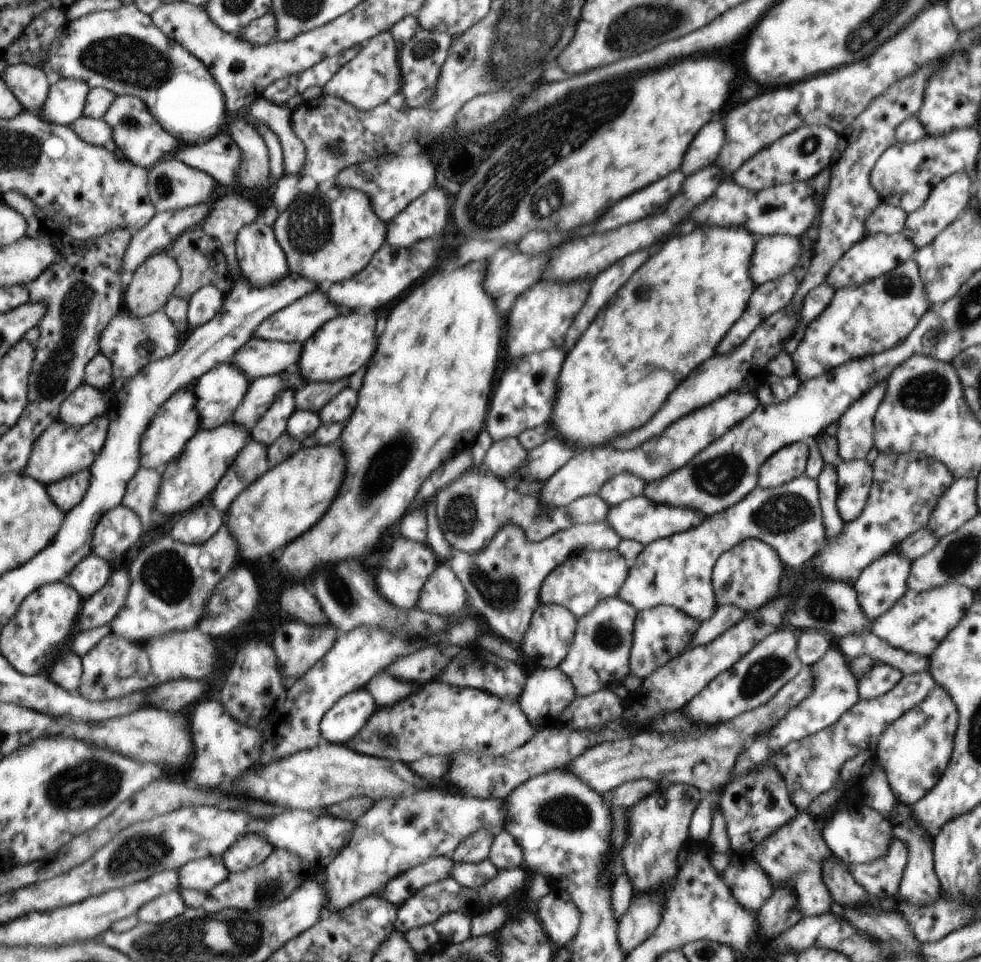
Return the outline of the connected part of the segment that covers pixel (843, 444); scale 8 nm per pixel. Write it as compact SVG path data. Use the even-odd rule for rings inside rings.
M886 381L876 382L838 420L835 434L841 461L864 460L874 447L874 418L884 399Z

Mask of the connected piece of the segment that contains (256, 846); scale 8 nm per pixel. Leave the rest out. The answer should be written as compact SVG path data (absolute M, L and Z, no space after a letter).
M244 836L223 855L230 873L247 871L262 864L272 854L272 844L262 836Z

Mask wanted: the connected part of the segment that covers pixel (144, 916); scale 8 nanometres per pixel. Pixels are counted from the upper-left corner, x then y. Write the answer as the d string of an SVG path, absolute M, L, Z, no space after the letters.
M177 889L157 897L151 903L144 904L137 915L141 922L161 924L181 916L185 908L184 900Z

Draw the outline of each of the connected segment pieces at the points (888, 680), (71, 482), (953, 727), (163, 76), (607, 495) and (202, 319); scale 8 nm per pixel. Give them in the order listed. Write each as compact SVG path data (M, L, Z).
M876 663L866 672L866 676L860 676L860 680L857 680L860 699L871 700L883 696L902 678L902 672L892 664Z
M82 470L82 472L70 476L62 482L54 482L46 488L51 500L64 512L68 512L83 502L90 483L91 473L89 470Z
M937 685L920 705L908 710L882 732L876 748L876 760L899 803L910 807L936 787L952 760L958 724L956 704L948 692Z
M128 4L116 10L96 10L76 20L68 20L57 33L42 69L55 72L61 79L86 82L90 89L106 88L116 97L129 95L146 102L150 112L158 119L168 133L174 134L183 145L205 144L213 140L226 122L226 94L220 89L214 74L190 50L184 48L160 29L147 13L135 4Z
M624 472L611 477L601 486L598 495L608 506L615 507L632 497L643 495L646 486L644 480Z
M214 285L200 288L188 301L187 323L189 329L203 327L222 311L222 292Z

